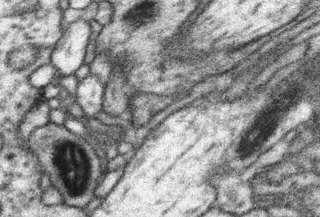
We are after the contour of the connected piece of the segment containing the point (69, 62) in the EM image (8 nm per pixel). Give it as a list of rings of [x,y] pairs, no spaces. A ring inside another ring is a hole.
[[[77,19],[65,28],[50,60],[58,77],[73,75],[83,64],[91,32],[91,26],[83,19]]]

